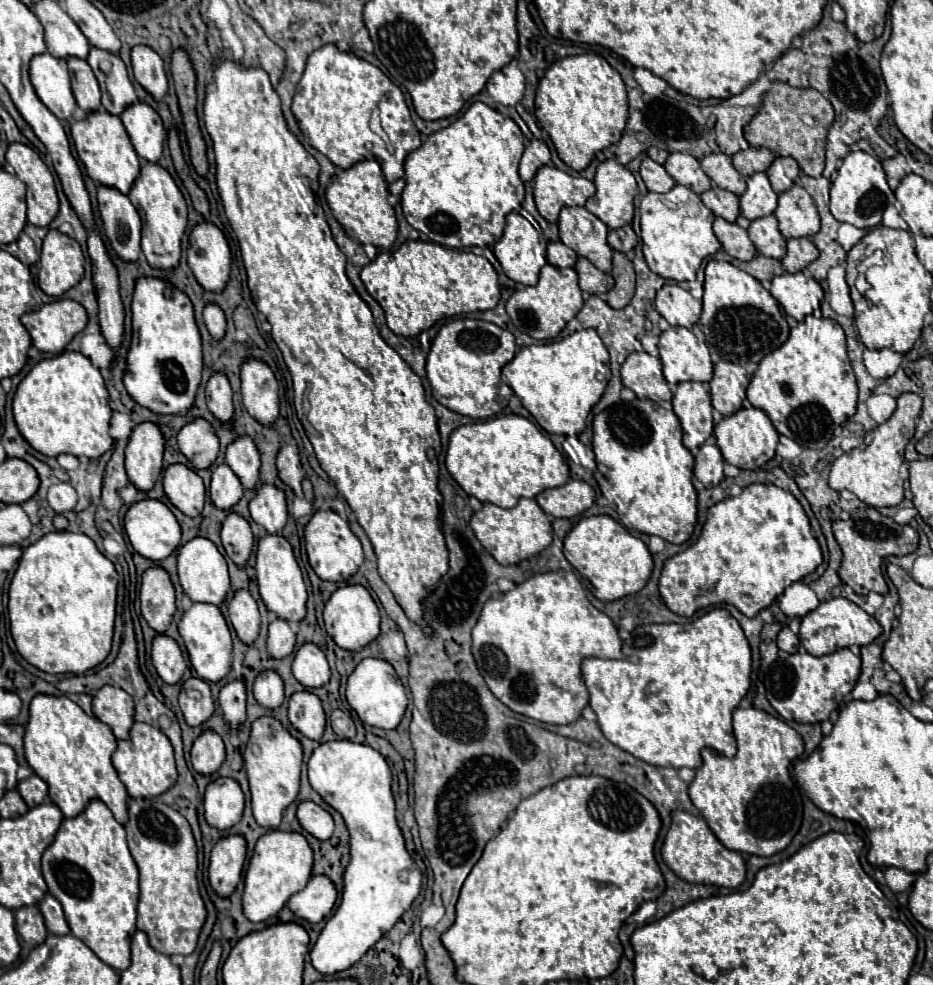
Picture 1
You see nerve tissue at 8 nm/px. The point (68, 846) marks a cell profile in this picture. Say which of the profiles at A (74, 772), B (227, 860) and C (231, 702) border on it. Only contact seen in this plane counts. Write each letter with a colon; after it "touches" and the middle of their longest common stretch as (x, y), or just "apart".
A: touches (105, 806)
B: apart
C: apart

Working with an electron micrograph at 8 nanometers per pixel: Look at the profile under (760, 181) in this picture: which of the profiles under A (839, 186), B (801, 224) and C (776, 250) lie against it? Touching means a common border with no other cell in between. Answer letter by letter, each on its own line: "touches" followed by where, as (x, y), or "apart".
A: apart
B: touches (777, 203)
C: touches (762, 216)

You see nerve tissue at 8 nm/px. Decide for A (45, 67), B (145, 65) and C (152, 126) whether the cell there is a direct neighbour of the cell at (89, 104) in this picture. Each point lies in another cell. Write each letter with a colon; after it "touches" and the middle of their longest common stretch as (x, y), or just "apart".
A: touches (70, 81)
B: apart
C: apart

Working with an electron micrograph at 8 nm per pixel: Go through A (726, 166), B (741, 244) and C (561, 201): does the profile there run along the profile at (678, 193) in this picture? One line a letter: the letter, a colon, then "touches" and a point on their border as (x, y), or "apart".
A: apart
B: touches (715, 233)
C: apart

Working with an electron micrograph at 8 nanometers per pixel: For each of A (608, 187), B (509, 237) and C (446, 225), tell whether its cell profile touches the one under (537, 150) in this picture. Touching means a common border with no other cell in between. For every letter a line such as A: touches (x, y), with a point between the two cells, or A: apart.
A: apart
B: apart
C: touches (519, 163)

